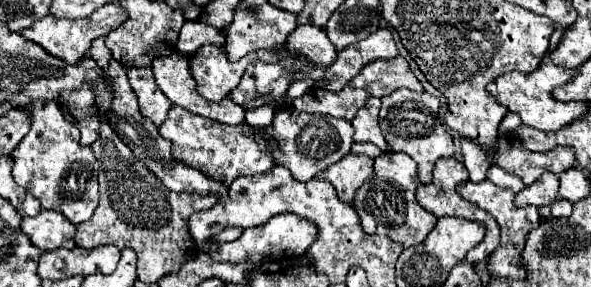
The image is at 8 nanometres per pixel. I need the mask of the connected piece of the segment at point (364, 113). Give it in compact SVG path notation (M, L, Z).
M370 97L366 101L366 105L352 119L354 141L356 143L370 141L370 143L378 145L382 151L388 151L388 143L384 141L384 137L380 133L380 127L378 127L378 111L380 111L380 99Z

